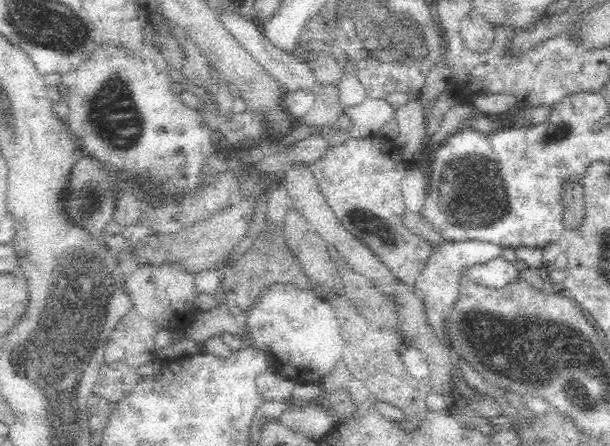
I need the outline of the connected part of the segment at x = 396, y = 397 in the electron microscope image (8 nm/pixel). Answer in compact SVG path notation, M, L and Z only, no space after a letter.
M329 294L325 300L335 308L341 338L343 338L343 360L353 372L355 378L363 380L367 389L379 402L385 402L386 406L391 404L395 408L401 408L409 414L409 418L417 418L419 410L425 406L425 398L429 393L429 384L417 382L415 378L405 371L399 348L404 344L399 342L399 334L395 329L373 330L363 316L357 314L353 304L347 300L345 294Z

